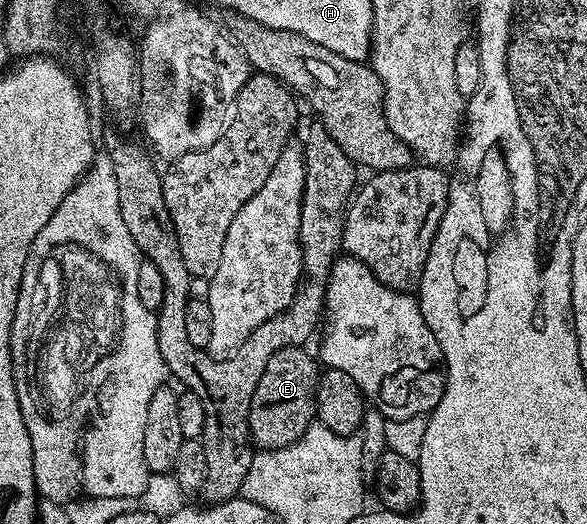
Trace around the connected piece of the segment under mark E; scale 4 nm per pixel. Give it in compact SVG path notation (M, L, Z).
M303 347L282 349L269 359L269 363L265 363L261 383L257 383L257 391L253 391L249 407L251 440L260 450L289 447L301 439L304 431L316 420L315 392L321 369L316 358L311 358L307 351Z

